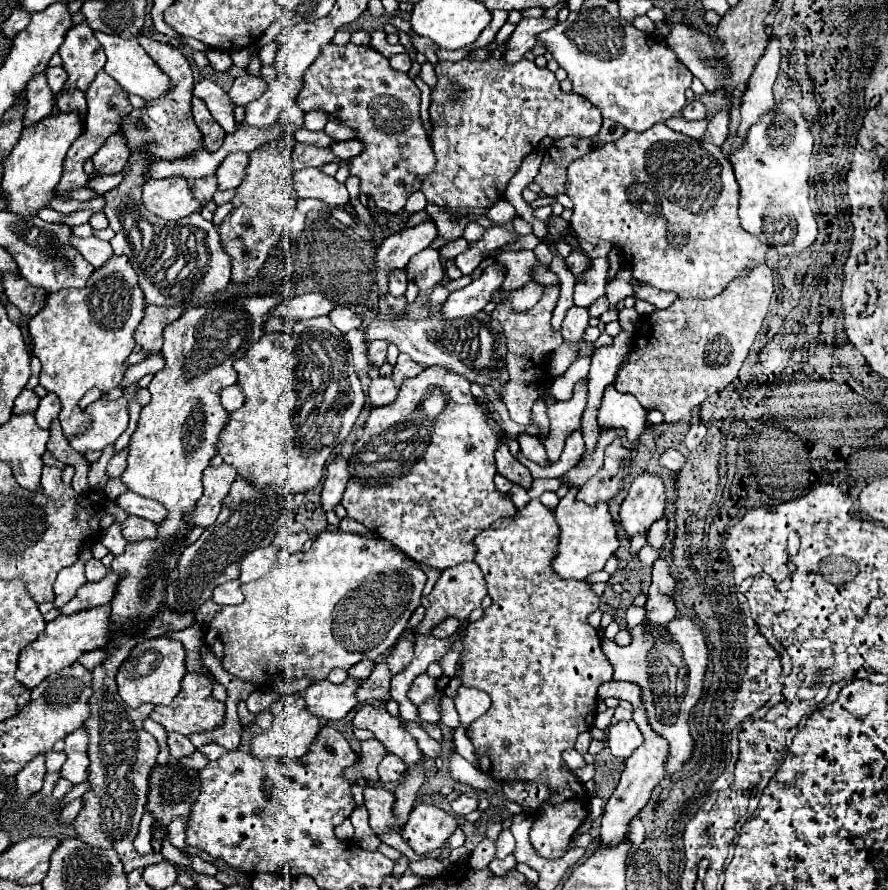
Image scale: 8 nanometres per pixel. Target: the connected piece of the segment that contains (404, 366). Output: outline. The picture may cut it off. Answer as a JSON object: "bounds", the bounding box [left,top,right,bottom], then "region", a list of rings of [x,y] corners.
{"bounds":[392,353,418,387],"region":[[[404,353],[398,357],[398,363],[394,365],[394,373],[392,373],[392,381],[396,387],[402,385],[404,379],[408,377],[416,377],[418,375],[418,363],[412,361],[410,357],[404,357]]]}

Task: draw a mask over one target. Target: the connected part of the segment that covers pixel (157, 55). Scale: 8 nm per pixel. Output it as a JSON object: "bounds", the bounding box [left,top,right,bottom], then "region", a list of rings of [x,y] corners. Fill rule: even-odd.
{"bounds":[118,35,204,161],"region":[[[140,35],[140,45],[154,59],[158,69],[170,77],[170,89],[168,89],[168,93],[160,95],[158,99],[148,101],[144,107],[132,109],[126,117],[122,117],[118,133],[122,133],[122,137],[126,139],[126,145],[132,153],[142,151],[142,153],[156,157],[156,159],[176,161],[176,159],[190,157],[196,151],[202,151],[204,139],[202,139],[202,133],[192,119],[192,109],[190,109],[192,87],[194,87],[190,63],[180,53],[180,49],[174,45],[160,43],[160,41],[154,41],[150,37],[144,37],[144,35]]]}

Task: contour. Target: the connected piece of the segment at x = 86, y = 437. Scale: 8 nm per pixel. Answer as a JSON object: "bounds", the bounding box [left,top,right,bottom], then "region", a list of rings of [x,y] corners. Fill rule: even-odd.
{"bounds":[70,383,138,453],"region":[[[130,383],[124,387],[124,395],[116,401],[98,399],[86,407],[86,413],[92,415],[92,429],[88,433],[82,433],[80,437],[74,437],[70,445],[78,453],[86,451],[102,451],[104,447],[112,445],[128,427],[128,403],[136,397],[138,383]]]}

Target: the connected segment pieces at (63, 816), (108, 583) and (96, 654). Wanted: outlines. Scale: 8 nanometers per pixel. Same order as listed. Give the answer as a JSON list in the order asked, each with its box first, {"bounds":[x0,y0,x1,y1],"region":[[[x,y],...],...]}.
[{"bounds":[59,798,82,822],"region":[[[82,798],[75,799],[70,802],[61,812],[59,820],[60,822],[73,822],[78,812],[82,808]]]},{"bounds":[60,573,116,615],"region":[[[108,573],[98,583],[84,583],[72,601],[60,607],[60,615],[74,615],[84,609],[94,609],[100,605],[106,605],[112,599],[112,593],[116,589],[116,573]]]},{"bounds":[78,649,104,669],"region":[[[96,649],[96,651],[86,651],[86,653],[82,653],[78,661],[80,661],[86,669],[92,669],[92,667],[96,667],[98,661],[102,661],[102,659],[104,659],[104,653],[102,653],[100,649]]]}]

